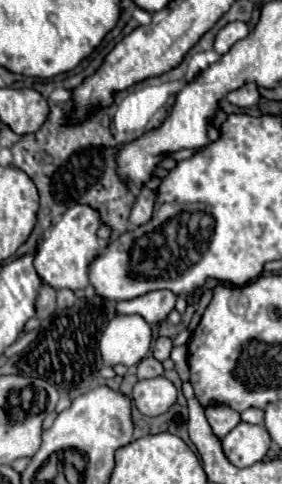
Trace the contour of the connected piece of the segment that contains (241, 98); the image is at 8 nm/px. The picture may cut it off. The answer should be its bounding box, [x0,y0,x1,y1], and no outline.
[226,83,260,107]

